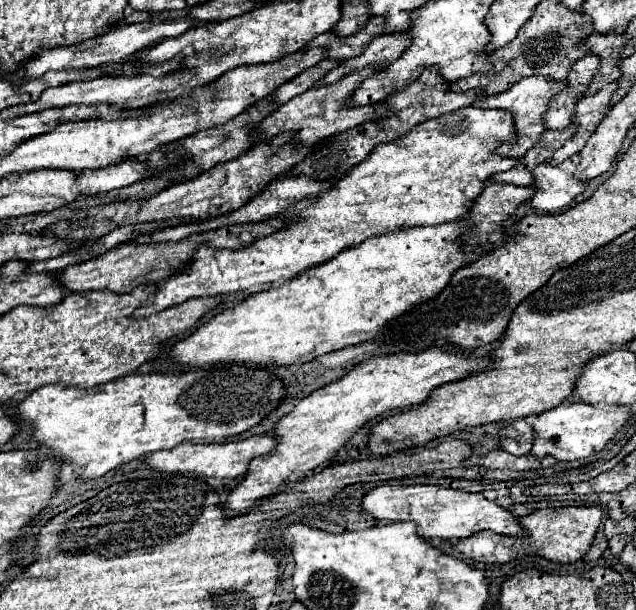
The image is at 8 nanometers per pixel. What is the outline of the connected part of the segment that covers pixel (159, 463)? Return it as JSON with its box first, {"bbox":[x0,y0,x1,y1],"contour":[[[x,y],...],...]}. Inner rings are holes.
{"bbox":[146,434,278,478],"contour":[[[272,434],[252,436],[246,440],[234,440],[234,442],[226,442],[226,444],[182,442],[170,450],[160,450],[160,452],[148,454],[146,464],[160,472],[180,472],[180,474],[198,472],[198,474],[206,474],[206,476],[214,476],[214,478],[238,478],[238,476],[246,474],[252,458],[268,454],[272,448],[276,448],[276,444],[278,444],[278,440]]]}

